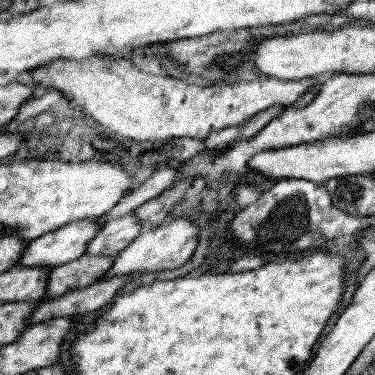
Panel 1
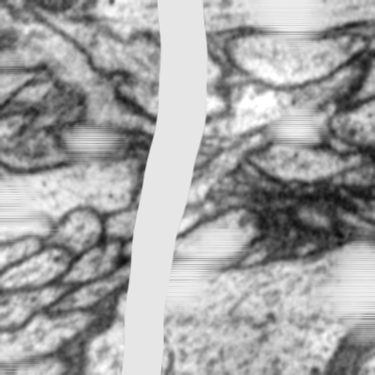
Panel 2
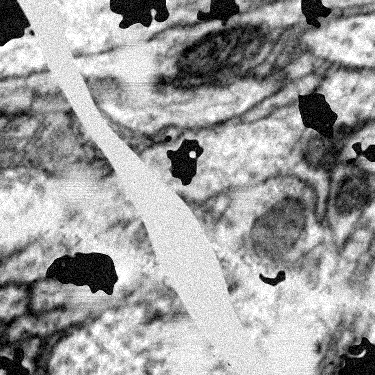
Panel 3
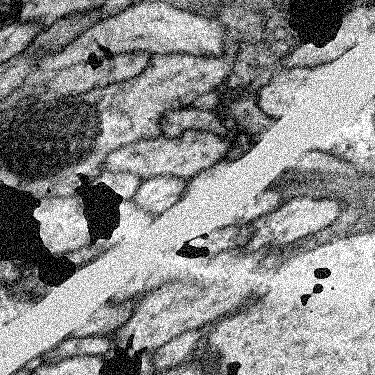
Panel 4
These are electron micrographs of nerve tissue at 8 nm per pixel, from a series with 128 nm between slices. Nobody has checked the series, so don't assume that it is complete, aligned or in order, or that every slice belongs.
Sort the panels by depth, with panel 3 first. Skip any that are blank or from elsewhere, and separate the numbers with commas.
3, 1, 2, 4

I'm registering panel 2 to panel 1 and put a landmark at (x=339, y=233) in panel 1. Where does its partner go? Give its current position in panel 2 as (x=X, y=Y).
(x=357, y=233)

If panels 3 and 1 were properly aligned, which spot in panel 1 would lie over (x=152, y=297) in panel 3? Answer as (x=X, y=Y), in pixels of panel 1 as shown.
(x=168, y=281)

